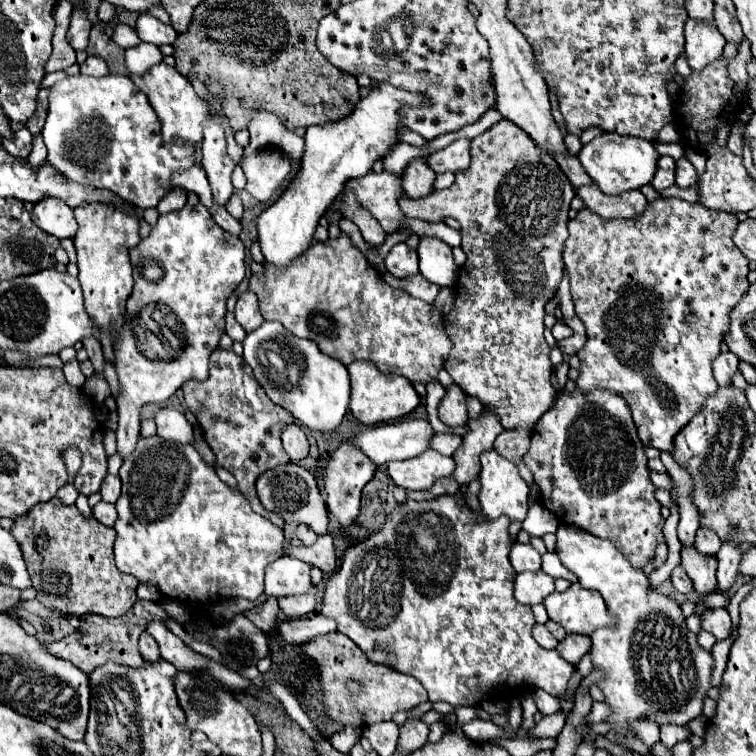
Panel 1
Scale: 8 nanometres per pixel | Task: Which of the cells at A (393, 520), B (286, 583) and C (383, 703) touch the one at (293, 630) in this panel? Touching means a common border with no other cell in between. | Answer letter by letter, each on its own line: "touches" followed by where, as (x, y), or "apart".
A: touches (330, 617)
B: apart
C: touches (320, 635)

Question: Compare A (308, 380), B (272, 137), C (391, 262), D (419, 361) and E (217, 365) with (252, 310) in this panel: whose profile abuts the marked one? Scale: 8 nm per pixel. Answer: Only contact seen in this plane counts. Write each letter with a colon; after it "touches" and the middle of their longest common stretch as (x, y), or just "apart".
A: touches (256, 328)
B: apart
C: apart
D: touches (258, 303)
E: apart

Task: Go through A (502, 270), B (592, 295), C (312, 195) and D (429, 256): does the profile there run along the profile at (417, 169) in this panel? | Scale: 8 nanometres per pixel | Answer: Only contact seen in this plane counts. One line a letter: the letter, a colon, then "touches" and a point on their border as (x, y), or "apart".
A: touches (412, 161)
B: apart
C: apart
D: apart

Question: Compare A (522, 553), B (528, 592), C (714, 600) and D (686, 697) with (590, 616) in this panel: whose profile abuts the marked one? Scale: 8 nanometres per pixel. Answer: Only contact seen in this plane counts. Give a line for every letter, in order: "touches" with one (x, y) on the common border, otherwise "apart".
A: apart
B: touches (548, 595)
C: apart
D: touches (604, 603)

